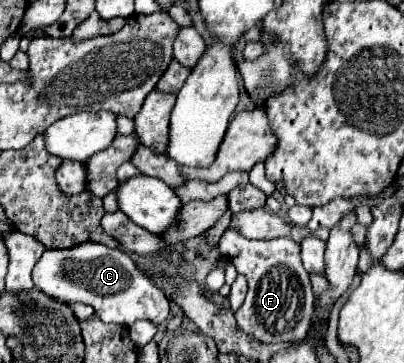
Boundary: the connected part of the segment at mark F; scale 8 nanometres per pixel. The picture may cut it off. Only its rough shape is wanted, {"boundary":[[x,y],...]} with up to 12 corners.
{"boundary":[[292,238],[218,248],[248,278],[238,326],[262,344],[302,342],[314,294]]}

